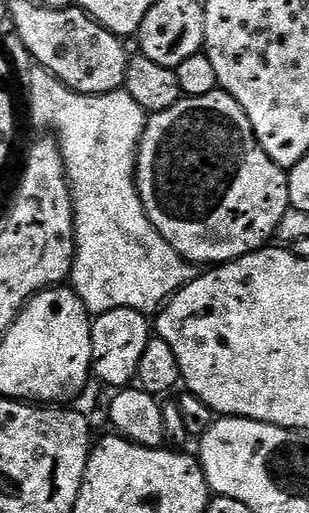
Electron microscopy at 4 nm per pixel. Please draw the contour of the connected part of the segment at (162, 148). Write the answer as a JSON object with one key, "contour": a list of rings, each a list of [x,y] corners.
{"contour":[[[223,90],[198,97],[184,96],[178,102],[174,102],[174,106],[170,106],[170,110],[154,112],[147,117],[144,133],[136,151],[136,189],[140,195],[142,206],[150,218],[150,222],[158,230],[158,234],[162,238],[166,238],[166,242],[170,242],[170,246],[174,246],[174,250],[178,250],[182,259],[187,260],[193,266],[229,264],[232,260],[237,260],[265,247],[271,241],[268,239],[277,235],[282,218],[290,207],[288,203],[288,172],[275,164],[266,154],[266,150],[262,150],[262,146],[250,126],[250,118],[246,118],[246,110],[242,110],[242,106],[238,106],[236,99]]]}

